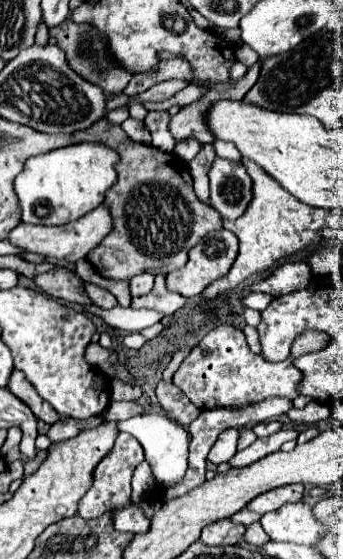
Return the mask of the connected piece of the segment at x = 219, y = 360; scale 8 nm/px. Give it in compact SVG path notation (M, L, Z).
M232 325L214 327L202 341L190 351L184 363L174 373L174 385L202 411L216 407L244 407L248 403L262 401L266 397L298 397L296 387L302 373L290 365L290 361L272 363L262 355L254 355L248 349L246 337Z

